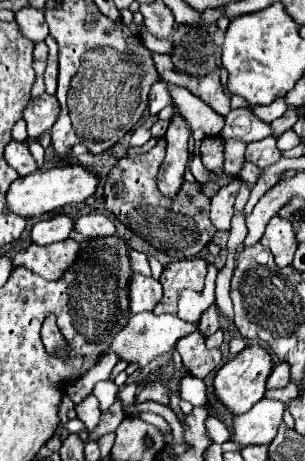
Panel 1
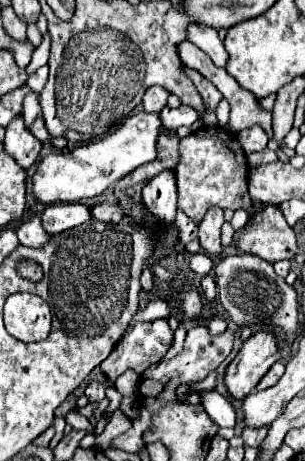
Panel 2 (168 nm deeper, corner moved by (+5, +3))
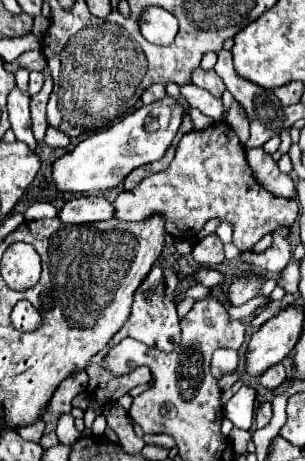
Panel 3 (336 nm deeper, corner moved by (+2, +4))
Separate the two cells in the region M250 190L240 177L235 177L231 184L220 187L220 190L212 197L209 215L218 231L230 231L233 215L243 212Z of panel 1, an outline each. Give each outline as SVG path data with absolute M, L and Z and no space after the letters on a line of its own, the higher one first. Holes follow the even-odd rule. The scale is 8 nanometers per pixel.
M235 177L231 184L220 187L220 190L212 197L210 205L210 220L218 231L226 231L231 228L234 211L234 200L243 181Z
M243 182L242 185L240 185L239 191L237 192L237 196L234 200L234 213L240 213L243 212L243 209L249 199L250 196L250 188L248 187L248 185Z

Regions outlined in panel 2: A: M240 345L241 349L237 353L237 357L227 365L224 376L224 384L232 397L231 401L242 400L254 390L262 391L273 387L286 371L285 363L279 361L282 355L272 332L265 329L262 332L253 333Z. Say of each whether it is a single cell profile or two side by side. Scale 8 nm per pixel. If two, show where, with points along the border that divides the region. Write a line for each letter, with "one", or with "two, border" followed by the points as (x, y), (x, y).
A: two, border (278, 361), (258, 381), (255, 386), (256, 389)

